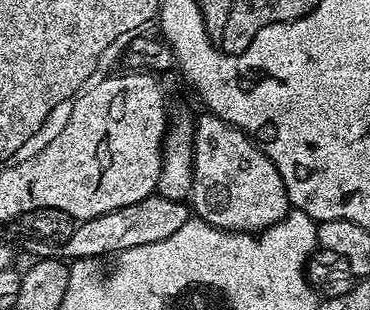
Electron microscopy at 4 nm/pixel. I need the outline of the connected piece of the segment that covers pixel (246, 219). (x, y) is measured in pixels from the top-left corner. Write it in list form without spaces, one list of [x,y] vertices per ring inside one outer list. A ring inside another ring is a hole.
[[[211,113],[195,120],[190,207],[212,227],[253,233],[273,227],[290,210],[286,185],[270,157],[245,131]]]

